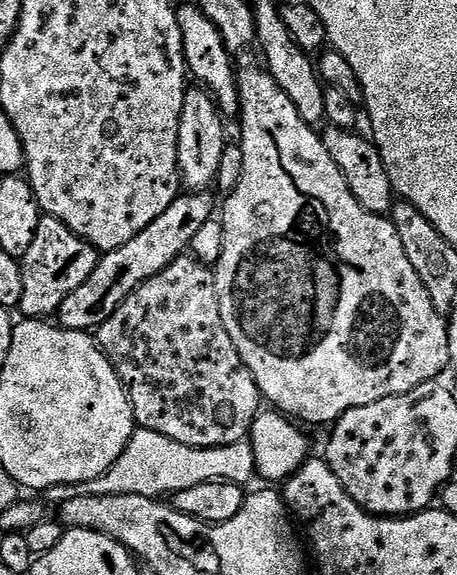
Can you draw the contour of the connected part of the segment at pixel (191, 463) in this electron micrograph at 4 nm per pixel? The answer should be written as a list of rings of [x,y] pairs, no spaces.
[[[137,428],[130,443],[118,455],[118,459],[98,479],[88,481],[82,487],[83,492],[90,495],[142,495],[143,497],[163,498],[163,493],[174,495],[186,487],[198,487],[207,481],[233,481],[241,487],[248,487],[252,477],[257,476],[256,460],[251,444],[247,440],[239,441],[217,449],[195,449],[189,445],[178,443],[174,439],[166,439],[166,435],[158,435],[149,429]]]

